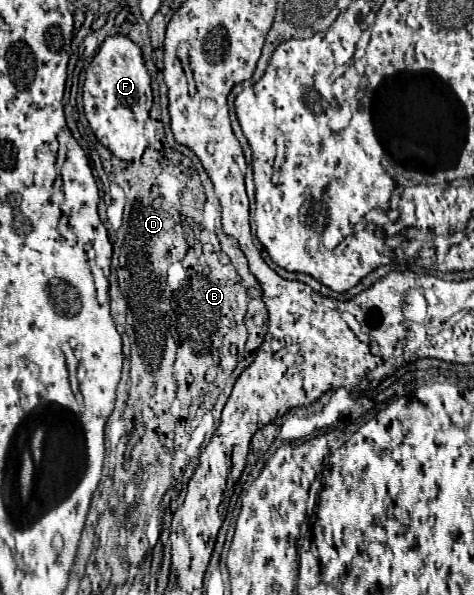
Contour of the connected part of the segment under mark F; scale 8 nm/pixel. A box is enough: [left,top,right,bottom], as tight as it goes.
[84,35,152,161]

